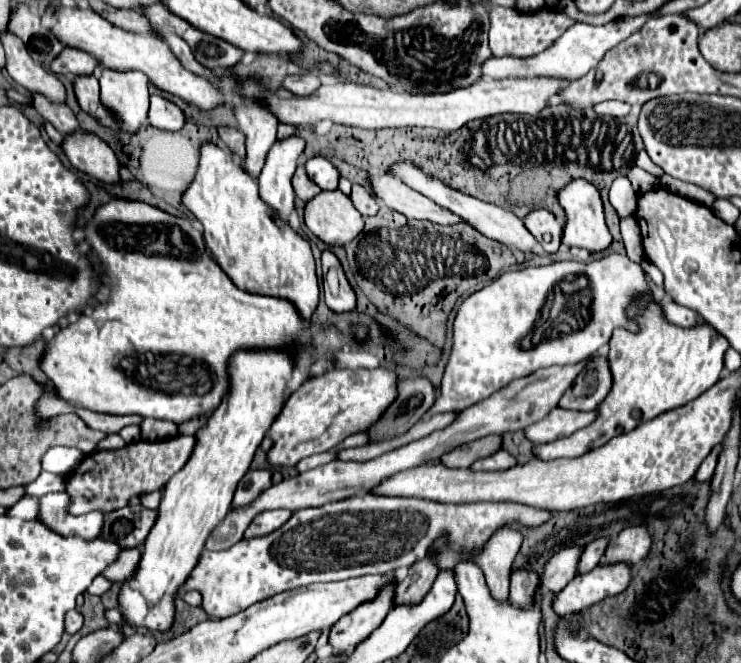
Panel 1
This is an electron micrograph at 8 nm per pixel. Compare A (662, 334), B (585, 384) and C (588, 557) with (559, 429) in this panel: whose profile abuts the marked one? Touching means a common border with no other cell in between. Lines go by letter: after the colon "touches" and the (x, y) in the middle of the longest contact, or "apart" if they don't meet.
A: touches (570, 434)
B: touches (575, 410)
C: apart

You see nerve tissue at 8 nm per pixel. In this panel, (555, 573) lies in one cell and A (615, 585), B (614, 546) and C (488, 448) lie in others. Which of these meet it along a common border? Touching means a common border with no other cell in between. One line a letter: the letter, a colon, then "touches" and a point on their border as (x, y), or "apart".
A: touches (565, 585)
B: apart
C: apart

